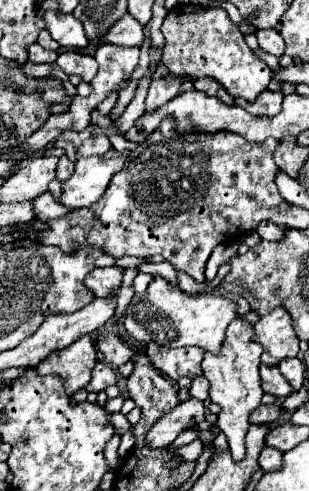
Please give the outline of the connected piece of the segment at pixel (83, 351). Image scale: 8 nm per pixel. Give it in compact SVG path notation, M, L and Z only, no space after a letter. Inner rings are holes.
M83 335L59 353L51 353L43 359L35 371L39 375L57 375L65 383L65 393L73 395L83 389L91 379L91 369L97 363L97 351L89 335Z

